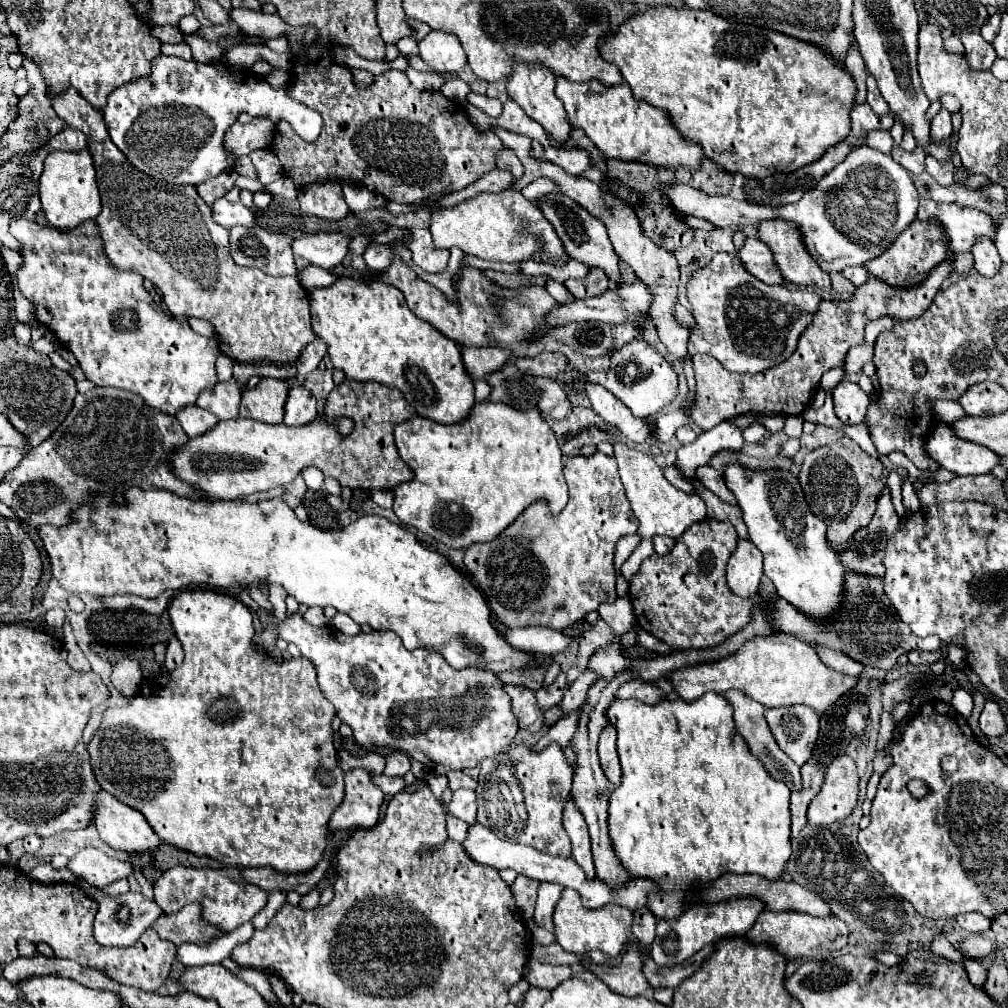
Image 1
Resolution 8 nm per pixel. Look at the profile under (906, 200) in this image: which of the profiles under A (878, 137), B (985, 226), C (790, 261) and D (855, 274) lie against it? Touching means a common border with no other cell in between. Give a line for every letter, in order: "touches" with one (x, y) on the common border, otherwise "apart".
A: touches (876, 149)
B: touches (917, 208)
C: touches (801, 241)
D: touches (852, 265)

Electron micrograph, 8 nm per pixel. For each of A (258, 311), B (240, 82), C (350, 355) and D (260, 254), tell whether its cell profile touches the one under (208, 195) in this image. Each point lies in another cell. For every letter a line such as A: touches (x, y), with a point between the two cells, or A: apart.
A: touches (201, 197)
B: touches (204, 180)
C: apart
D: apart

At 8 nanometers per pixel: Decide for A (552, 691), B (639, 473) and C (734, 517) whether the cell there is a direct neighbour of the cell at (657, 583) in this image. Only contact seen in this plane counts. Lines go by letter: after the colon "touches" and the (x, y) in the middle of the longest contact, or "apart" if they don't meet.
A: apart
B: touches (689, 526)
C: touches (728, 521)

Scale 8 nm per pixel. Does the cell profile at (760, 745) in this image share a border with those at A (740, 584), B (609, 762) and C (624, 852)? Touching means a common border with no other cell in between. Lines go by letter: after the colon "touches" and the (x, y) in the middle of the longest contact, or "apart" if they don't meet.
A: apart
B: apart
C: touches (749, 749)

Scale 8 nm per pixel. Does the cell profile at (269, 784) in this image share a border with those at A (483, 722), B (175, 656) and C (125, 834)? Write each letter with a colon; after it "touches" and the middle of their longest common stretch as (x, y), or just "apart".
A: touches (318, 684)
B: touches (183, 655)
C: touches (137, 810)

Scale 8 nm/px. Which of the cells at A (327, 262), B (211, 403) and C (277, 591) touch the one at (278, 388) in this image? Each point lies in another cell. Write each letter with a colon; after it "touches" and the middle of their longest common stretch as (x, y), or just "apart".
A: apart
B: touches (239, 403)
C: apart

